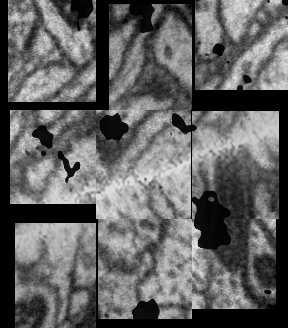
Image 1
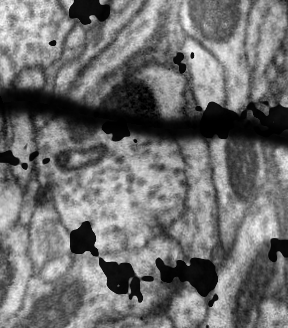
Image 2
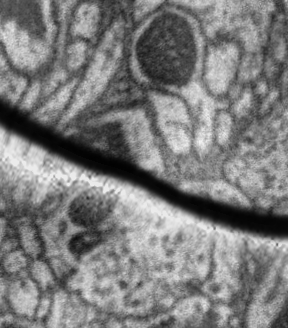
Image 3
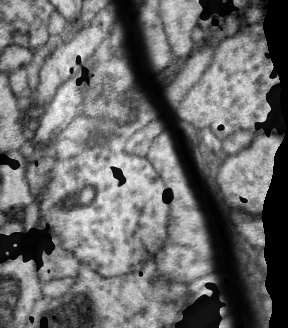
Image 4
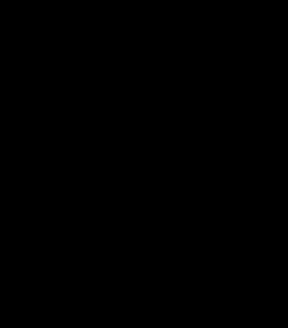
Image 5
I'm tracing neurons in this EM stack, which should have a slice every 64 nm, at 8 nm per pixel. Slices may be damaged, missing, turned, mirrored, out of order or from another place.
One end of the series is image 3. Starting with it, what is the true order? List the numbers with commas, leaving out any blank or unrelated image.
3, 2, 4, 1

